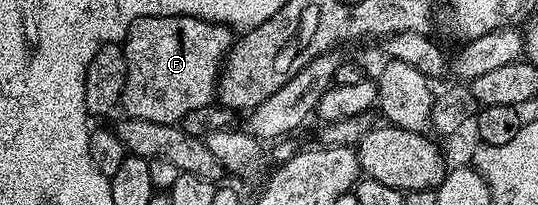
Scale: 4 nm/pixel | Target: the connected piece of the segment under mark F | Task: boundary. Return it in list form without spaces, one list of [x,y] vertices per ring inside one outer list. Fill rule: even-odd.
[[[143,16],[138,18],[123,38],[126,54],[126,86],[120,99],[123,111],[146,122],[179,124],[192,110],[213,103],[222,65],[234,43],[233,29],[225,24],[212,24],[196,16]]]

